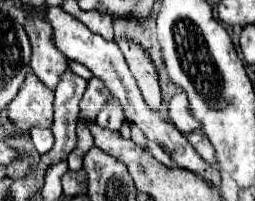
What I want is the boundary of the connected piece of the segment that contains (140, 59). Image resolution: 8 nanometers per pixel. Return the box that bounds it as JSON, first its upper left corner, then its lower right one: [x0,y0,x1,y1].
[117,39,161,107]

